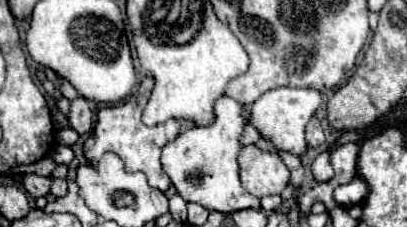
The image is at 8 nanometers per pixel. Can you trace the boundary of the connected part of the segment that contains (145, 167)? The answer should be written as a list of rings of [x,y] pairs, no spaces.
[[[148,75],[148,77],[144,77],[144,81],[140,83],[138,91],[130,99],[126,99],[120,105],[102,107],[98,111],[96,127],[94,127],[92,135],[86,139],[86,143],[84,143],[84,155],[90,161],[90,165],[96,165],[106,151],[114,151],[116,155],[122,157],[122,161],[126,163],[126,167],[132,173],[134,171],[146,173],[148,183],[150,183],[152,189],[166,191],[172,183],[170,183],[168,175],[162,171],[162,165],[160,165],[160,149],[162,149],[162,145],[166,145],[166,141],[172,141],[180,133],[180,121],[178,119],[168,119],[166,123],[156,125],[156,127],[146,127],[142,123],[140,117],[142,117],[142,111],[146,107],[148,97],[150,97],[152,85],[154,85],[154,79]]]

